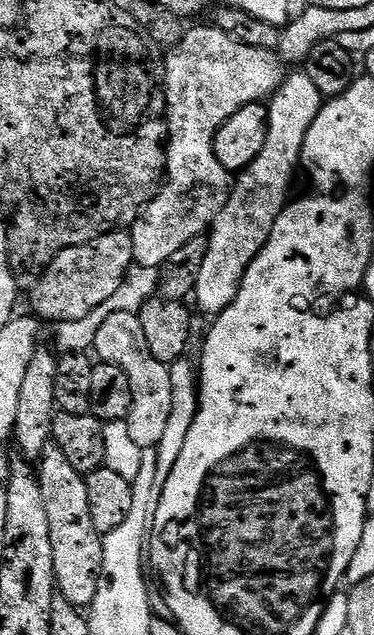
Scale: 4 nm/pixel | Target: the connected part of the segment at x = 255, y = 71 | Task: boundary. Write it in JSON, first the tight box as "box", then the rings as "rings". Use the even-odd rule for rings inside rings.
{"box":[131,27,285,269],"rings":[[[188,27],[183,37],[166,53],[163,85],[167,88],[167,167],[161,187],[147,201],[141,218],[131,225],[135,264],[162,269],[193,238],[204,235],[214,225],[219,211],[227,204],[229,173],[217,162],[215,135],[229,118],[241,110],[241,106],[266,101],[275,95],[285,79],[284,65],[270,48],[245,46],[220,28]]]}

